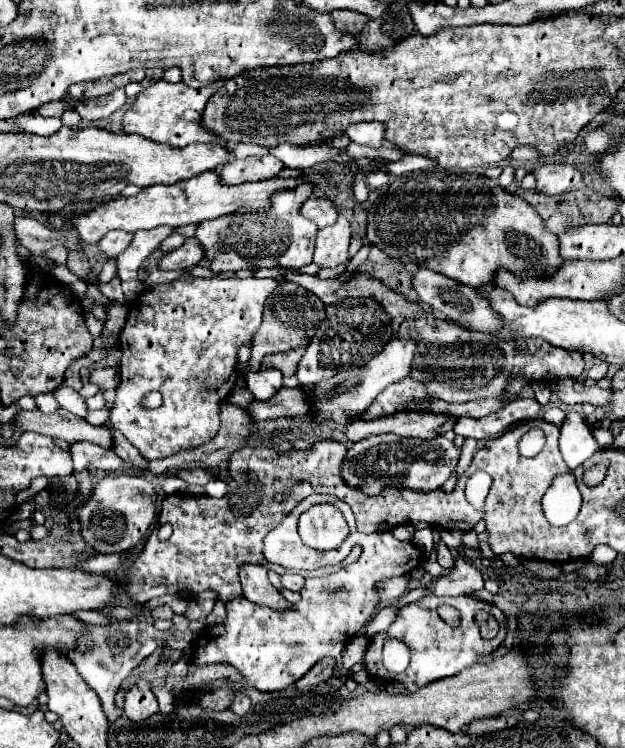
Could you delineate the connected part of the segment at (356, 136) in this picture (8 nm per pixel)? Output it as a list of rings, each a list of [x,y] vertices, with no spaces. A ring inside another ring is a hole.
[[[371,121],[371,123],[357,123],[353,127],[347,129],[347,135],[353,143],[359,145],[369,145],[369,147],[381,147],[383,143],[383,133],[385,133],[385,125]]]

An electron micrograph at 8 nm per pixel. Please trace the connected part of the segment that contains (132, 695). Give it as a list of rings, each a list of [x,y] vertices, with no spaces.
[[[137,683],[133,689],[127,691],[125,695],[125,705],[123,705],[125,717],[131,721],[141,721],[159,711],[157,699],[147,687],[147,683]]]

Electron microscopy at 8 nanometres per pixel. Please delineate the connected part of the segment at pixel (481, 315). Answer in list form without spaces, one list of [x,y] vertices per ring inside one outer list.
[[[419,267],[417,273],[411,277],[411,285],[423,303],[427,303],[435,313],[441,313],[441,315],[437,315],[441,319],[453,319],[455,323],[465,325],[467,329],[477,329],[483,333],[493,333],[499,323],[499,317],[491,311],[489,303],[483,297],[479,297],[479,293],[475,289],[465,287],[441,273],[429,271],[429,267]]]

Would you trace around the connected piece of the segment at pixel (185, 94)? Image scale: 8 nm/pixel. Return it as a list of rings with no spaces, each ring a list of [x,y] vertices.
[[[157,81],[137,95],[133,107],[125,113],[123,129],[125,133],[137,133],[145,139],[151,139],[155,143],[165,143],[171,147],[185,147],[191,143],[219,143],[229,149],[229,143],[225,143],[225,139],[217,139],[217,135],[201,127],[201,115],[203,115],[205,103],[221,85],[223,81],[217,81],[201,89],[191,89],[185,83]]]

